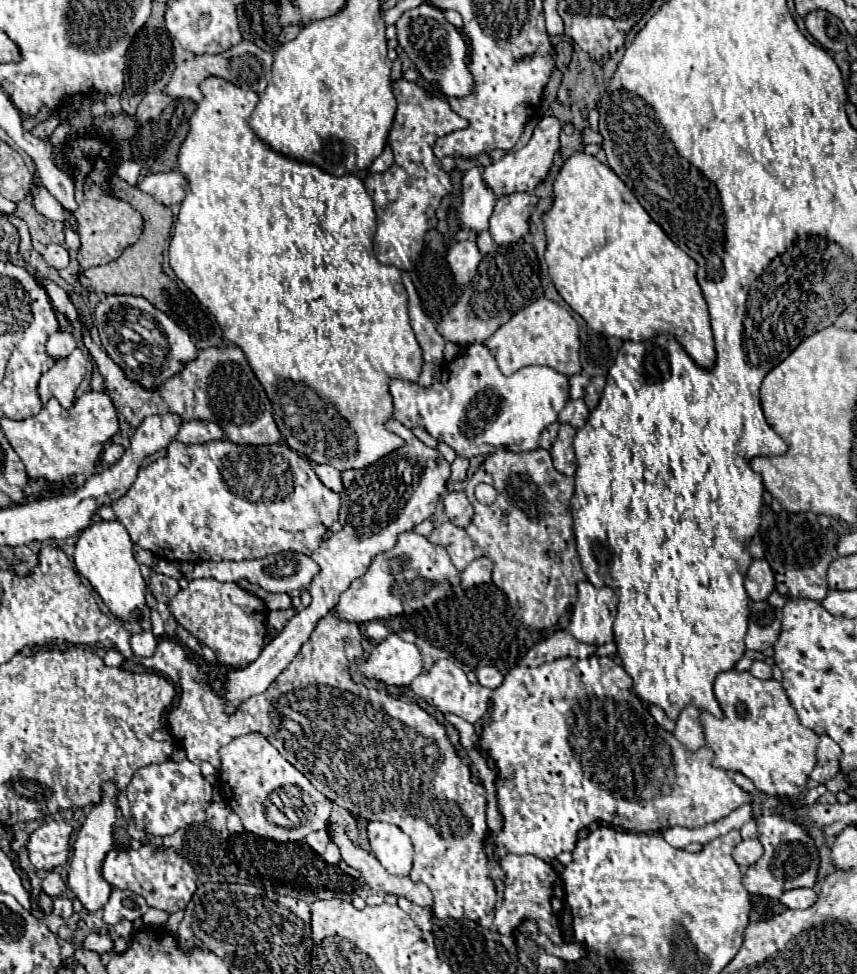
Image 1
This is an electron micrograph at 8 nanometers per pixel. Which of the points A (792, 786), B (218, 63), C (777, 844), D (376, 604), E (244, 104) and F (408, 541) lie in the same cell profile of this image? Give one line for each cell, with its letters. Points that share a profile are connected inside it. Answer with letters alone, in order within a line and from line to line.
A
B
C
D F
E

